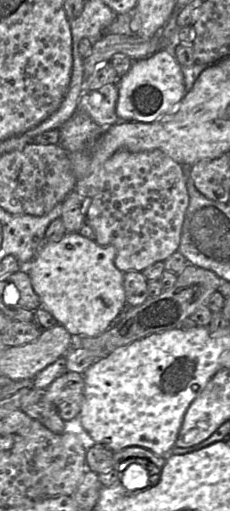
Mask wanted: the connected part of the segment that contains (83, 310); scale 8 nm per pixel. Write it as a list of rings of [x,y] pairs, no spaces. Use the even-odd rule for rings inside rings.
[[[66,232],[55,242],[44,244],[26,266],[41,307],[48,310],[71,335],[95,337],[107,328],[127,303],[124,273],[115,265],[116,250],[101,246],[79,232]]]

